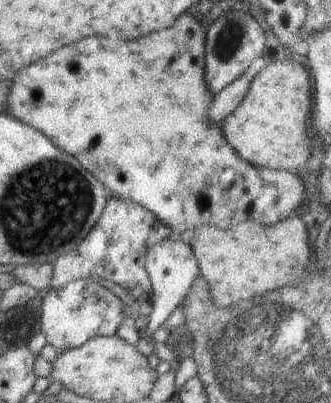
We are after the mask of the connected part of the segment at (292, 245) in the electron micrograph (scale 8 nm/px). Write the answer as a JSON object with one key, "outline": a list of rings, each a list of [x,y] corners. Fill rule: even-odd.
{"outline":[[[295,213],[271,226],[250,220],[226,231],[213,225],[201,225],[194,229],[190,247],[215,304],[221,308],[301,284],[306,268],[311,266],[307,227]]]}

